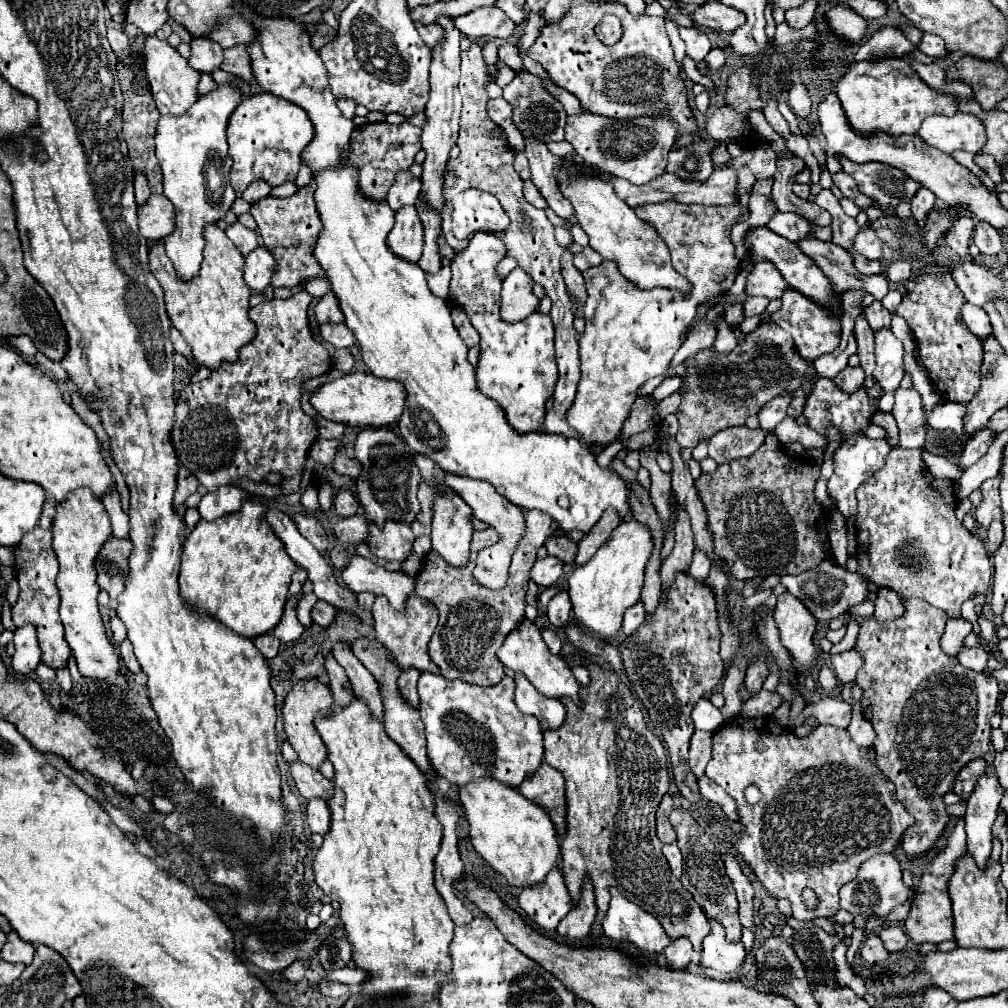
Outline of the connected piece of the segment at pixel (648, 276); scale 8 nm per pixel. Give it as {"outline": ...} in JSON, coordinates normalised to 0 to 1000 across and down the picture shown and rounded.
{"outline":[[[559,165],[553,171],[553,177],[557,181],[559,192],[566,198],[570,206],[574,224],[584,234],[584,244],[592,248],[600,258],[610,260],[614,270],[622,278],[626,278],[636,288],[662,286],[674,292],[686,290],[686,280],[668,266],[658,236],[644,220],[632,216],[630,210],[610,194],[606,183],[596,179],[586,179],[586,175],[563,175],[563,165]]]}

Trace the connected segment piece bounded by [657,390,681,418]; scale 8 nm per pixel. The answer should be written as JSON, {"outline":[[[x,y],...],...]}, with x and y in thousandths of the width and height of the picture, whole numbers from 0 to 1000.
{"outline":[[[672,387],[672,389],[668,389],[666,393],[662,393],[662,395],[656,399],[656,403],[652,405],[652,411],[656,411],[656,415],[660,415],[662,411],[670,409],[670,407],[674,405],[674,401],[676,401],[676,391],[674,391],[674,387]]]}

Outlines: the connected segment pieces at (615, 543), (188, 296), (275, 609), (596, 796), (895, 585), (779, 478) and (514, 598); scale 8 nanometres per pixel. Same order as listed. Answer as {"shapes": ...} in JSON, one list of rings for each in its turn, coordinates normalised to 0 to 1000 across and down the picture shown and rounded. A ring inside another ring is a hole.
{"shapes":[[[[620,516],[606,528],[604,536],[582,560],[570,563],[564,573],[564,593],[568,597],[568,609],[574,623],[590,627],[600,635],[608,635],[614,629],[620,605],[634,597],[638,565],[646,546],[648,540],[642,524],[630,516]]],[[[209,222],[209,224],[203,226],[203,238],[205,238],[205,244],[201,248],[199,268],[186,282],[180,282],[178,276],[174,274],[172,262],[166,258],[166,252],[162,250],[160,242],[150,244],[148,266],[154,272],[154,276],[158,278],[162,290],[164,290],[164,306],[166,306],[166,312],[170,315],[170,321],[180,329],[182,337],[189,345],[189,357],[197,363],[205,363],[207,367],[215,367],[221,359],[233,359],[237,355],[237,347],[243,341],[247,341],[247,337],[251,337],[255,329],[253,329],[253,321],[247,315],[249,286],[241,278],[241,262],[243,262],[241,252],[233,246],[233,242],[223,234],[223,228],[215,222]]],[[[257,496],[243,498],[239,506],[241,508],[215,514],[213,518],[197,516],[199,512],[195,504],[184,506],[184,520],[191,528],[186,532],[182,540],[178,587],[180,587],[182,597],[188,599],[193,607],[207,609],[209,613],[217,615],[227,625],[231,625],[233,629],[251,635],[259,629],[269,627],[277,619],[285,591],[287,591],[287,577],[289,577],[291,567],[295,567],[295,560],[285,552],[281,538],[269,528],[267,520],[261,516],[263,502]]],[[[594,661],[582,663],[586,667],[586,679],[584,683],[576,681],[574,690],[578,700],[574,702],[566,694],[557,694],[563,702],[563,712],[557,722],[541,726],[541,756],[561,770],[563,780],[563,829],[557,835],[557,863],[563,883],[566,887],[566,897],[572,899],[572,895],[576,893],[578,871],[586,871],[592,899],[592,909],[586,919],[588,931],[594,931],[598,927],[596,915],[606,891],[604,883],[612,881],[614,885],[624,889],[624,893],[630,895],[634,901],[648,907],[666,933],[682,929],[688,940],[695,942],[697,931],[705,925],[703,913],[693,897],[689,897],[689,893],[678,881],[674,871],[666,867],[664,857],[656,847],[658,837],[650,827],[650,806],[658,788],[664,784],[660,742],[656,734],[648,726],[644,726],[636,706],[636,698],[630,694],[624,679],[620,679],[606,665]]],[[[886,444],[880,460],[850,484],[852,508],[850,524],[850,554],[852,567],[864,573],[870,581],[880,581],[896,593],[914,593],[928,603],[938,605],[943,613],[953,611],[953,599],[965,589],[979,589],[985,579],[985,558],[975,538],[963,532],[947,514],[947,488],[943,476],[928,476],[914,456],[914,446]]],[[[763,431],[753,446],[741,454],[715,460],[707,470],[695,470],[689,484],[701,502],[701,518],[709,534],[709,548],[721,558],[731,575],[741,575],[761,569],[793,569],[813,560],[822,548],[820,508],[809,498],[807,484],[813,474],[813,464],[795,452],[781,452],[769,431]]],[[[521,508],[523,528],[509,550],[505,575],[497,585],[485,585],[477,581],[469,573],[469,563],[473,556],[473,548],[491,540],[493,528],[490,524],[471,526],[467,536],[467,554],[459,563],[447,563],[443,558],[436,556],[436,550],[430,546],[422,552],[422,562],[414,571],[412,589],[430,597],[436,605],[436,619],[426,637],[426,651],[438,663],[438,669],[443,675],[461,675],[463,679],[473,681],[489,681],[501,673],[501,661],[493,653],[493,645],[497,643],[503,629],[517,619],[521,613],[521,587],[523,577],[527,573],[527,563],[531,560],[533,546],[539,542],[543,532],[547,530],[547,514],[539,512],[539,508]]]]}

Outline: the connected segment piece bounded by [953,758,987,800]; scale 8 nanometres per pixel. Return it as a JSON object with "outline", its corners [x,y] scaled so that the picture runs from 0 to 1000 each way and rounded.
{"outline":[[[975,752],[963,754],[963,758],[959,758],[959,760],[955,762],[955,766],[951,766],[951,770],[949,770],[949,774],[947,774],[945,786],[951,788],[951,790],[955,790],[955,794],[959,794],[961,788],[965,786],[967,778],[969,778],[969,774],[971,774],[971,770],[975,770],[977,766],[979,766],[979,758],[977,758]]]}

